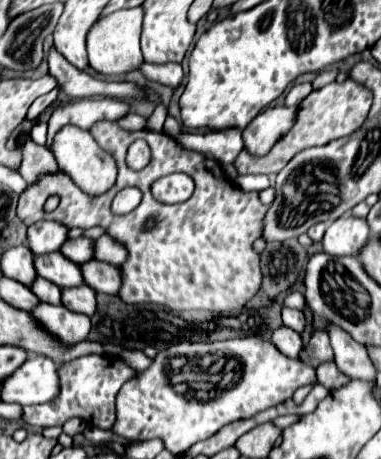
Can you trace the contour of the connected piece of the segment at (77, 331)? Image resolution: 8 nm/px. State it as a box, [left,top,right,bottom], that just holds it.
[31,304,91,346]

